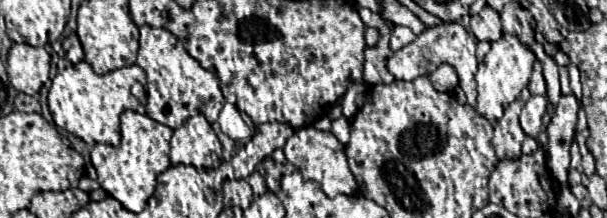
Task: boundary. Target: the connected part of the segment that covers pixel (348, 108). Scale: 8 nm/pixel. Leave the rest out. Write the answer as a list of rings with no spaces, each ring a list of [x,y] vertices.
[[[353,83],[349,89],[347,89],[347,93],[345,93],[345,97],[343,97],[343,115],[347,117],[347,119],[353,119],[353,115],[355,115],[355,111],[359,109],[359,105],[361,105],[361,83]]]

